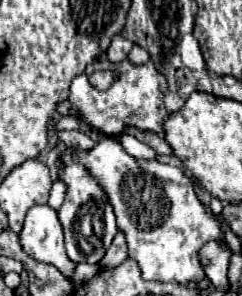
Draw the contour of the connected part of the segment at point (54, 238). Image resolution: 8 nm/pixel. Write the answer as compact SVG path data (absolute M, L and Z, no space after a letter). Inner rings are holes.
M48 204L32 206L20 234L20 244L28 256L38 262L54 264L66 278L70 278L76 264L68 260L64 250L64 232L58 212Z

